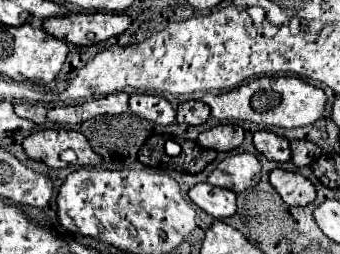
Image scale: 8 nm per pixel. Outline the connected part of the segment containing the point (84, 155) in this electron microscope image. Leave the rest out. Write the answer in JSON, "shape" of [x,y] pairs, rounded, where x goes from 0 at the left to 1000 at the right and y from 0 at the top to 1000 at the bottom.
{"shape":[[[115,512],[68,551],[74,606],[97,630],[138,646],[144,661],[197,661],[179,630],[179,598],[221,591],[226,654],[285,654],[297,622],[268,591],[256,543],[221,512]]]}

